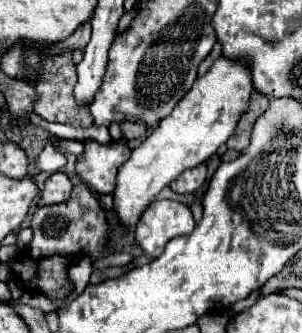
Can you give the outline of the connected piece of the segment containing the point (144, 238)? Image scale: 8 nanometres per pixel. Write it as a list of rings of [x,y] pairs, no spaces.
[[[154,201],[142,213],[136,225],[136,241],[150,257],[160,257],[164,245],[178,237],[188,235],[194,229],[192,211],[180,201]]]

